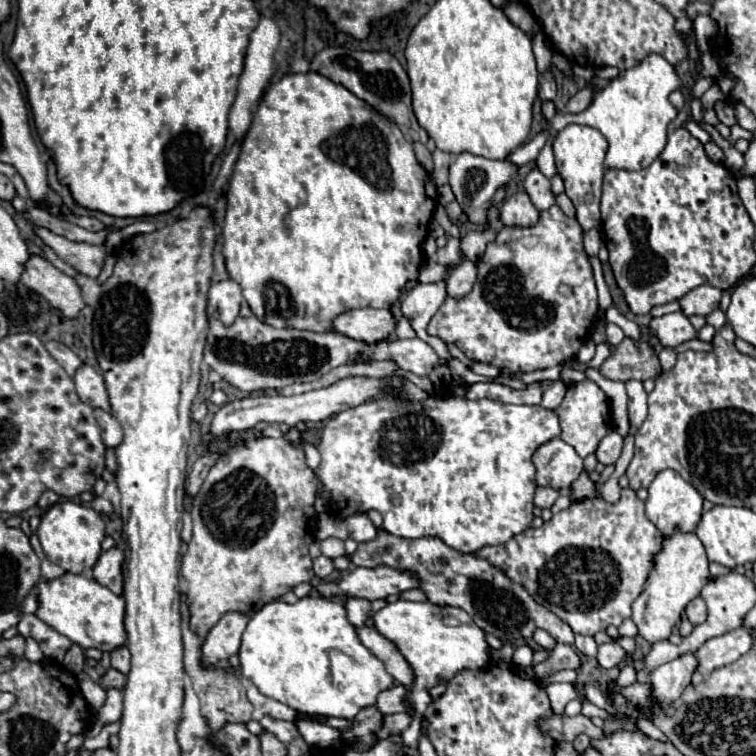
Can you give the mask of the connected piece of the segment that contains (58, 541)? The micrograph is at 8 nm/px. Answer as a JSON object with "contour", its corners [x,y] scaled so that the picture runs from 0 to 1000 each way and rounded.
{"contour":[[[86,661],[86,664],[70,667],[60,677],[60,683],[54,685],[54,693],[49,698],[49,709],[54,714],[60,735],[67,743],[81,746],[81,751],[86,751],[89,757],[110,759],[112,754],[120,754],[126,749],[126,743],[134,733],[134,717],[139,712],[139,693],[123,672]]]}

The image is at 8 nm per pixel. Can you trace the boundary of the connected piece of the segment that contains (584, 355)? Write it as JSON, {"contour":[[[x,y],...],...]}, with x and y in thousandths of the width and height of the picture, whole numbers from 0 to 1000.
{"contour":[[[776,450],[776,452],[769,458],[769,463],[766,463],[766,468],[761,471],[761,476],[769,479],[769,481],[776,481],[776,479],[784,474],[784,468],[787,468],[787,455],[784,455],[782,450]]]}

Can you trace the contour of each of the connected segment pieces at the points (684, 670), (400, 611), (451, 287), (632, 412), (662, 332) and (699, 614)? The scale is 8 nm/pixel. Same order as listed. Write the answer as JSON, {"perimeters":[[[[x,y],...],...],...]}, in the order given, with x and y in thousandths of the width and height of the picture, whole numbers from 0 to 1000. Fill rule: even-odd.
{"perimeters":[[[[903,865],[901,870],[872,881],[858,894],[861,921],[872,934],[885,934],[898,926],[901,915],[914,905],[914,892],[922,884],[919,865]]],[[[525,794],[504,804],[493,812],[493,823],[501,839],[517,847],[525,860],[533,865],[538,878],[546,886],[546,905],[541,910],[544,929],[549,934],[549,947],[541,963],[530,971],[534,987],[552,989],[557,974],[556,963],[560,942],[570,929],[567,913],[586,899],[599,897],[604,889],[615,884],[639,884],[647,878],[639,833],[626,823],[626,817],[607,804],[599,802],[578,802],[573,796],[541,796]]],[[[615,344],[610,352],[604,352],[594,368],[591,368],[591,392],[607,397],[618,392],[628,376],[631,368],[631,352],[620,344]]],[[[843,503],[829,505],[829,521],[832,521],[832,574],[840,574],[840,569],[851,561],[856,553],[856,521],[851,516],[851,508]]],[[[901,413],[880,415],[874,421],[861,421],[856,431],[858,431],[861,442],[874,452],[874,458],[888,458],[888,460],[919,447],[919,442],[922,442],[922,437],[914,431],[911,421],[903,418]]],[[[925,788],[925,791],[914,794],[914,796],[909,799],[909,804],[906,804],[906,812],[909,812],[909,817],[911,817],[914,825],[927,825],[927,823],[933,823],[933,817],[935,817],[935,802],[933,802],[930,791]]]]}

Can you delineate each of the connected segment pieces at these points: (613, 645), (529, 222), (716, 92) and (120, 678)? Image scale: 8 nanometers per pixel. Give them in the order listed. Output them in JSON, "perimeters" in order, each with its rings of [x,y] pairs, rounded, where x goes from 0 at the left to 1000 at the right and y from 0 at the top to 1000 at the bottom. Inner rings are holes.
{"perimeters":[[[[808,847],[803,852],[795,852],[792,854],[792,865],[790,865],[790,873],[798,884],[811,884],[811,881],[819,881],[827,870],[827,860],[816,852],[816,847]]],[[[684,254],[660,275],[660,291],[668,299],[705,299],[713,291],[713,278],[702,270],[694,254]]],[[[943,111],[943,114],[927,127],[927,135],[930,135],[930,143],[943,143],[943,138],[946,138],[948,132],[956,132],[956,130],[959,130],[959,124],[951,119],[948,111]]],[[[144,884],[136,894],[131,894],[128,905],[131,905],[136,913],[144,913],[144,910],[163,913],[163,907],[165,907],[165,894],[163,894],[163,892],[157,892],[157,886]]]]}

